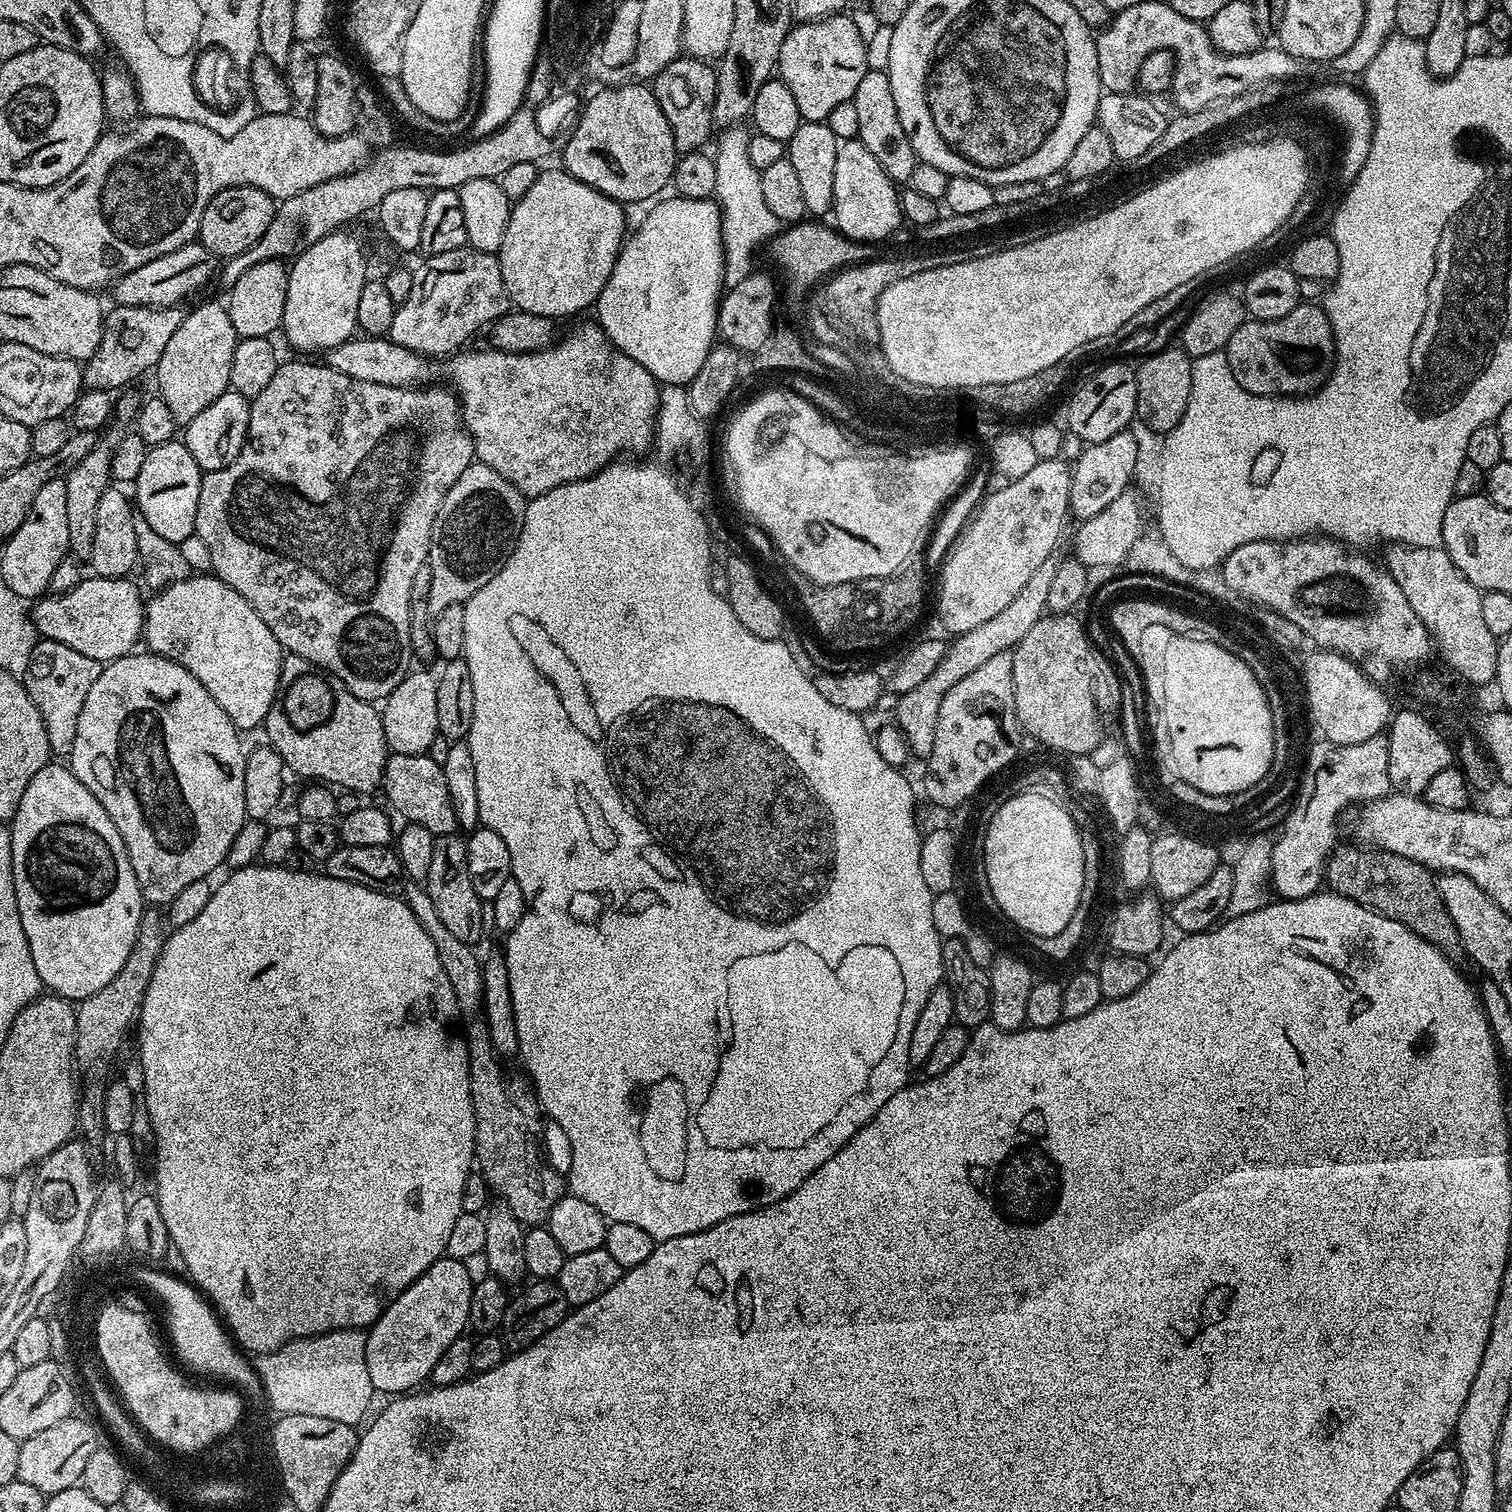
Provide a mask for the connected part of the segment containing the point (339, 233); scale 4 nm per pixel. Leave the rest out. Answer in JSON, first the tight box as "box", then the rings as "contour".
{"box":[282,230,370,354],"contour":[[[337,230],[326,234],[326,238],[318,238],[318,242],[314,242],[314,246],[310,246],[301,252],[299,256],[291,261],[288,268],[288,285],[286,286],[286,310],[284,311],[284,322],[282,325],[282,336],[288,339],[288,344],[292,348],[297,348],[297,353],[312,354],[308,352],[320,352],[327,354],[331,348],[336,348],[342,342],[353,339],[354,333],[357,331],[356,319],[358,318],[358,298],[362,294],[362,286],[368,283],[370,273],[368,273],[368,260],[364,257],[364,244],[355,236],[354,233],[348,232],[352,230]]]}

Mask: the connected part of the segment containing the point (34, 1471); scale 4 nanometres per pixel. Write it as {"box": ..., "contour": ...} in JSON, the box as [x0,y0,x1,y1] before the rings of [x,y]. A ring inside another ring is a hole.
{"box":[17,1414,98,1494],"contour":[[[79,1414],[62,1418],[55,1426],[50,1426],[34,1438],[26,1438],[18,1450],[17,1480],[34,1486],[34,1490],[45,1494],[61,1492],[67,1488],[75,1488],[83,1481],[86,1461],[98,1446],[96,1428]]]}

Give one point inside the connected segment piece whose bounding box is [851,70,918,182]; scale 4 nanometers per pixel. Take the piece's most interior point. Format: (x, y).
(879, 129)

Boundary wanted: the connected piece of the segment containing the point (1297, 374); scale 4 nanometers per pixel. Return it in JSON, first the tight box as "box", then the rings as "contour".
{"box":[1226,302,1336,396],"contour":[[[1301,302],[1286,314],[1286,318],[1277,320],[1245,319],[1238,330],[1230,337],[1226,349],[1228,353],[1228,365],[1232,371],[1232,377],[1242,386],[1242,390],[1249,396],[1307,396],[1321,388],[1328,375],[1332,372],[1332,366],[1336,358],[1336,343],[1332,337],[1332,327],[1323,307],[1316,302]]]}

